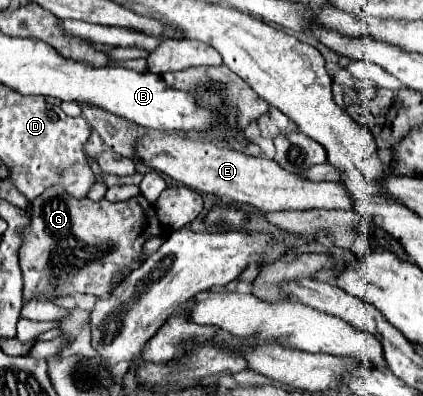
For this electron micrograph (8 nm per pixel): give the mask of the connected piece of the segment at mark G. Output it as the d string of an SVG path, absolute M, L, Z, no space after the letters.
M52 187L44 191L34 201L34 227L32 227L32 253L20 253L20 267L24 273L24 301L36 297L62 297L66 293L92 293L102 297L112 291L112 277L122 267L136 269L140 265L140 249L144 241L152 235L160 235L162 225L156 217L156 209L144 199L144 195L136 195L128 201L110 203L108 199L90 201L90 199L74 199L64 193L60 187Z

